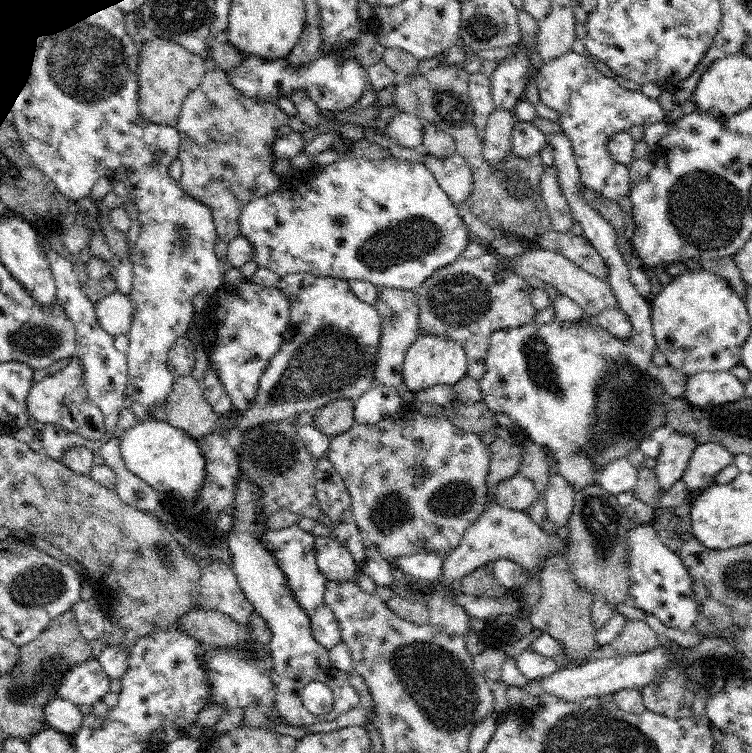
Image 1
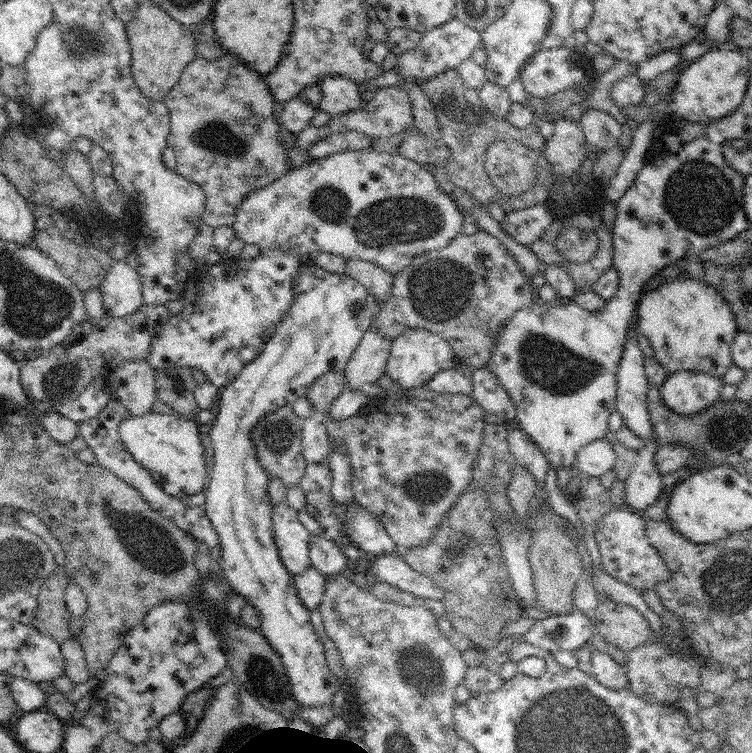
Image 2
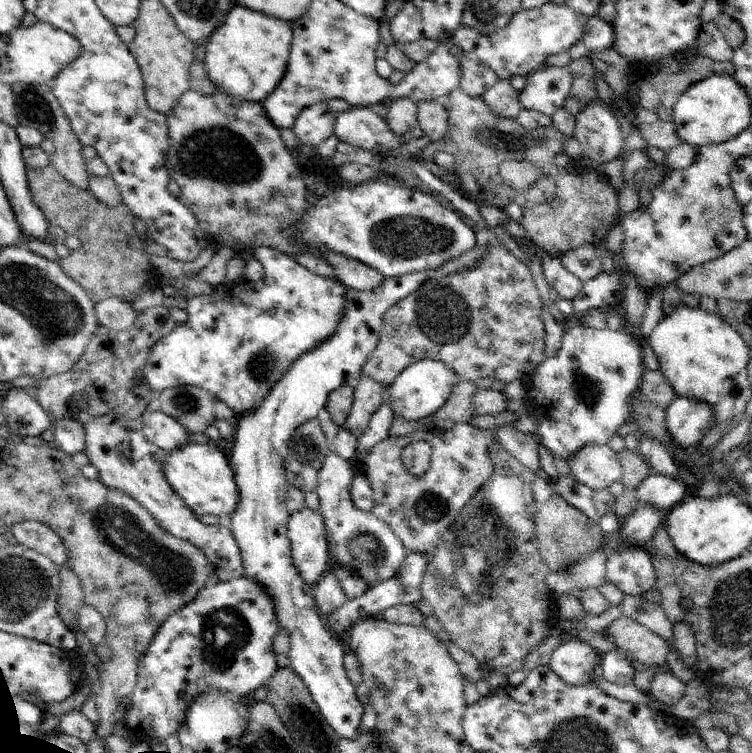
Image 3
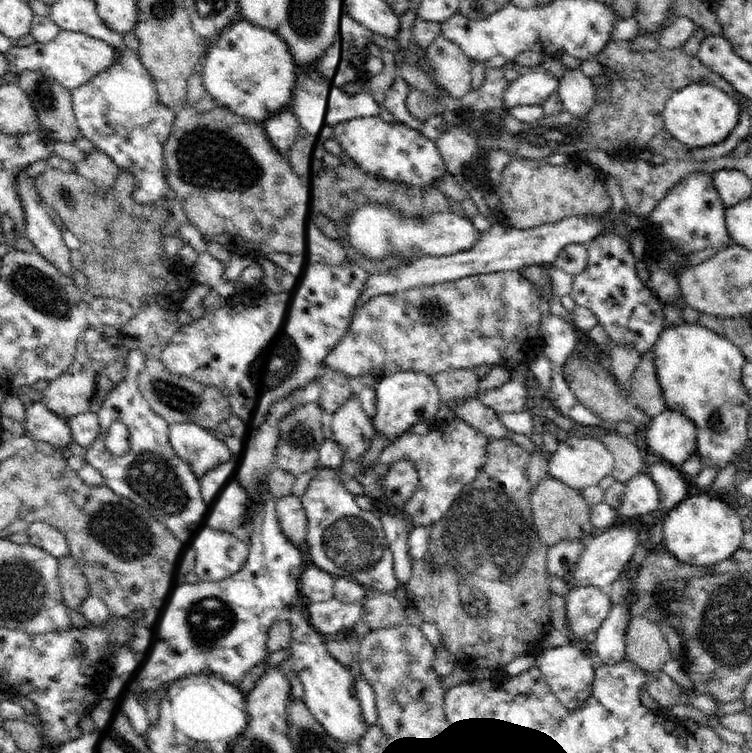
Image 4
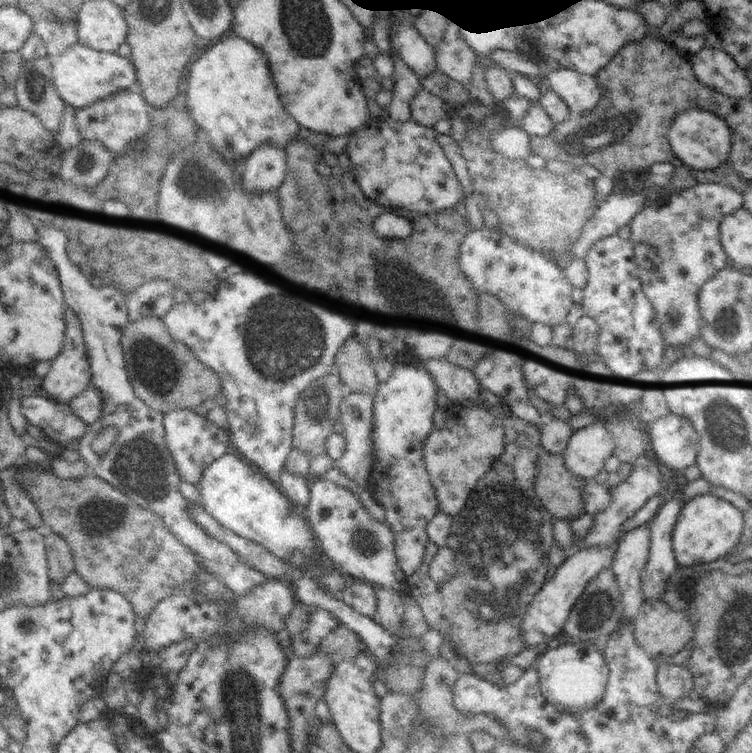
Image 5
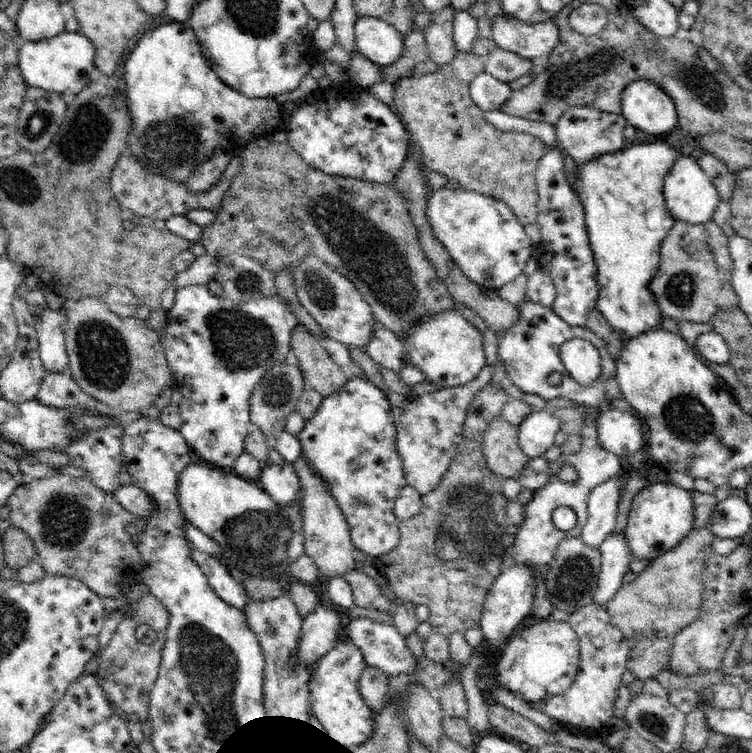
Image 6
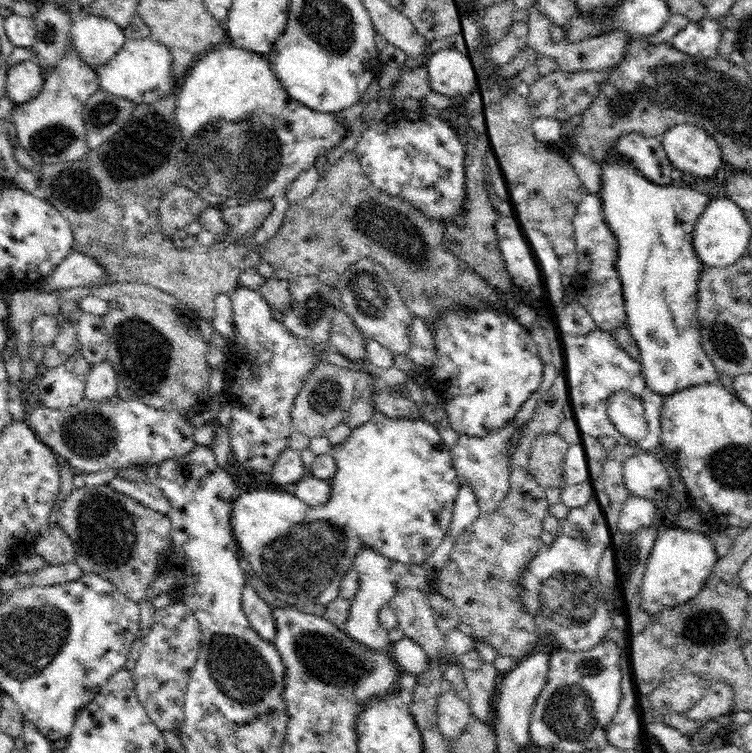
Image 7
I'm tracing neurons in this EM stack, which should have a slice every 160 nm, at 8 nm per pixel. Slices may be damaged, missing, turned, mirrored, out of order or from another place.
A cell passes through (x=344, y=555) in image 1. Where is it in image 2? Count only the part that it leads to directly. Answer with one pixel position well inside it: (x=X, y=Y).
(x=325, y=555)

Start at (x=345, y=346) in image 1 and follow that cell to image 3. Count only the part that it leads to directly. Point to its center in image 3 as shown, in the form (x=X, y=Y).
(x=259, y=450)

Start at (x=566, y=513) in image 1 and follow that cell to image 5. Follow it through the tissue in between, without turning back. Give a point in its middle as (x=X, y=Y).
(x=460, y=385)

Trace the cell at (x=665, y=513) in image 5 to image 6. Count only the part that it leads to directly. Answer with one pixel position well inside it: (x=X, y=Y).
(x=616, y=558)

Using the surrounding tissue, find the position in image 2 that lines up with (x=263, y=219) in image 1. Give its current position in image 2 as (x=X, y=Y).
(x=253, y=200)

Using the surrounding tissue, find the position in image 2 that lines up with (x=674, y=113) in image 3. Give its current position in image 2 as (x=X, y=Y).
(x=666, y=100)

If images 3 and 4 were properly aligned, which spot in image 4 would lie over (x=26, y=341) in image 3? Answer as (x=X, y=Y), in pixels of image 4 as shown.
(x=32, y=343)

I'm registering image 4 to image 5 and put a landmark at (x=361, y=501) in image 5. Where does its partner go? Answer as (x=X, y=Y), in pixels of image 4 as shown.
(x=349, y=508)

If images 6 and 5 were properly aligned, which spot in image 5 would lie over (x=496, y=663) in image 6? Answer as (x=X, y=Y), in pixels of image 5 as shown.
(x=526, y=687)

